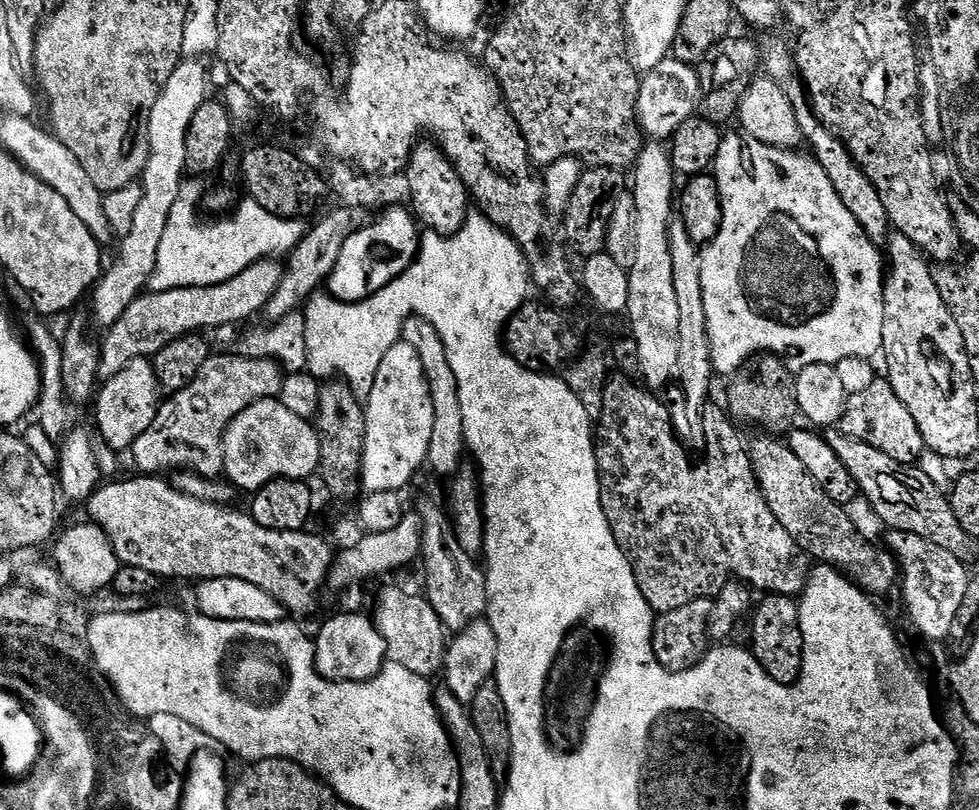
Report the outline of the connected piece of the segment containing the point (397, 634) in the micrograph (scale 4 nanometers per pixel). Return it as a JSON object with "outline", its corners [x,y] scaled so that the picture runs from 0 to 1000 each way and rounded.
{"outline":[[[396,726],[387,732],[386,740],[392,744],[392,753],[390,758],[382,758],[382,765],[389,783],[394,783],[393,793],[397,806],[402,807],[403,819],[421,825],[428,835],[444,836],[444,830],[446,833],[453,826],[459,786],[443,748],[432,735],[416,736],[409,726]]]}

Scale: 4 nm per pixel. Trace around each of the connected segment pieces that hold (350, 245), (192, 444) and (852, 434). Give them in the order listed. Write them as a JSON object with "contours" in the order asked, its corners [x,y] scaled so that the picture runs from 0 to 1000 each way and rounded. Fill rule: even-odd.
{"contours":[[[[406,254],[391,258],[390,267],[389,272],[381,270],[368,286],[362,288],[349,304],[339,340],[333,347],[334,359],[343,369],[352,370],[354,375],[374,370],[386,358],[410,344],[425,320],[431,286],[424,265],[416,256]]],[[[242,437],[235,440],[213,438],[210,452],[202,457],[198,472],[185,484],[175,485],[164,498],[153,531],[138,543],[133,554],[133,563],[139,567],[144,584],[159,585],[164,581],[162,578],[172,578],[175,573],[185,573],[185,579],[209,590],[221,590],[228,584],[230,530],[249,504],[272,489],[266,480],[267,446]],[[196,558],[204,563],[196,563]]],[[[894,467],[885,481],[865,490],[856,528],[863,538],[885,546],[885,551],[893,551],[893,556],[901,556],[901,560],[909,560],[909,565],[921,575],[935,574],[946,557],[938,521],[934,521],[930,506],[921,501],[917,486],[913,486],[903,467]]]]}

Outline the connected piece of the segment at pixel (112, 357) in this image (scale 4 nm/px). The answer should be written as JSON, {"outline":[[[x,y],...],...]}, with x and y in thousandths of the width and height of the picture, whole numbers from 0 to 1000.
{"outline":[[[271,319],[247,333],[247,338],[219,353],[175,356],[169,360],[148,359],[121,398],[105,411],[106,425],[101,426],[101,468],[108,470],[116,467],[116,462],[129,457],[133,447],[140,442],[154,441],[174,422],[208,407],[204,405],[229,405],[232,400],[245,400],[256,390],[266,390],[285,352],[287,337],[288,326],[285,320]]]}

